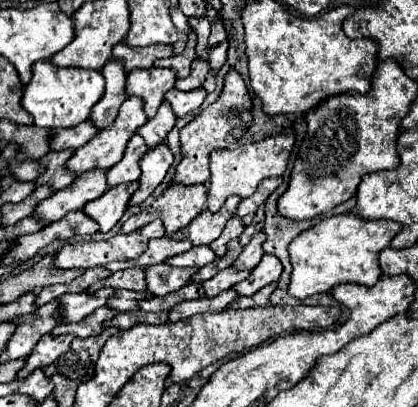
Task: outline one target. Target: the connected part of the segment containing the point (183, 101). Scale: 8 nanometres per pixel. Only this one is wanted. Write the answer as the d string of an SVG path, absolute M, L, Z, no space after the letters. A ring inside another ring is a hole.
M173 87L173 89L169 89L169 91L165 93L163 99L171 105L175 117L183 117L183 115L199 109L205 97L207 97L205 89L195 89L195 91L191 91L191 93L181 93L179 89Z

